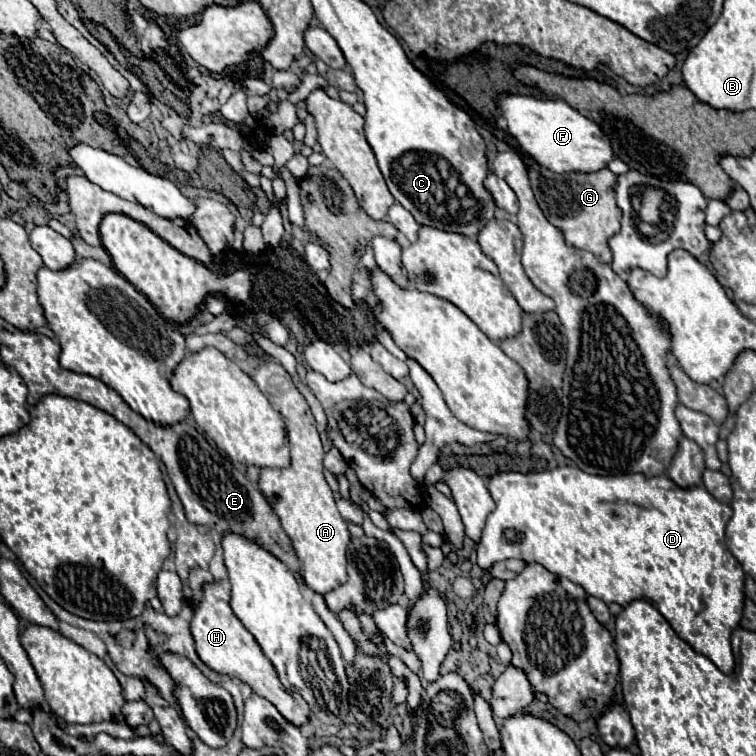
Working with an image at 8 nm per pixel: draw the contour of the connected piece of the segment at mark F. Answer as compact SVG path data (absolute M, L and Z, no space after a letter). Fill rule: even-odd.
M499 94L497 110L507 120L509 134L517 140L521 150L529 154L539 166L553 172L591 172L603 168L613 160L609 138L589 118L581 116L563 100L541 100L521 94Z

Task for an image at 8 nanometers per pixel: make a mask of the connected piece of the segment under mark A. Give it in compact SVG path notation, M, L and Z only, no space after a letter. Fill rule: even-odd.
M261 348L253 356L257 358L253 380L259 386L259 390L267 396L269 404L283 416L289 436L289 448L291 448L291 464L287 468L261 468L259 488L267 496L269 504L275 508L283 530L293 540L295 552L305 568L303 574L305 584L319 594L327 594L335 586L347 582L345 552L349 542L349 530L347 530L347 522L341 518L335 506L333 492L323 476L325 450L319 432L315 428L315 420L311 416L309 404L293 384L289 372L273 356L265 354Z

